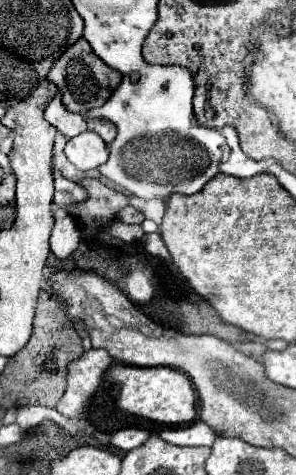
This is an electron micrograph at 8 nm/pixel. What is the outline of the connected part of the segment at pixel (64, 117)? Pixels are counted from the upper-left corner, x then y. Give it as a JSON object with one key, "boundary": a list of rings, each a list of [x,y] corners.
{"boundary":[[[60,93],[50,101],[50,105],[46,107],[44,111],[44,119],[48,123],[52,123],[64,137],[72,139],[76,135],[80,135],[82,131],[86,131],[86,121],[82,115],[78,113],[70,113],[64,105],[62,105],[62,99],[60,99]]]}

